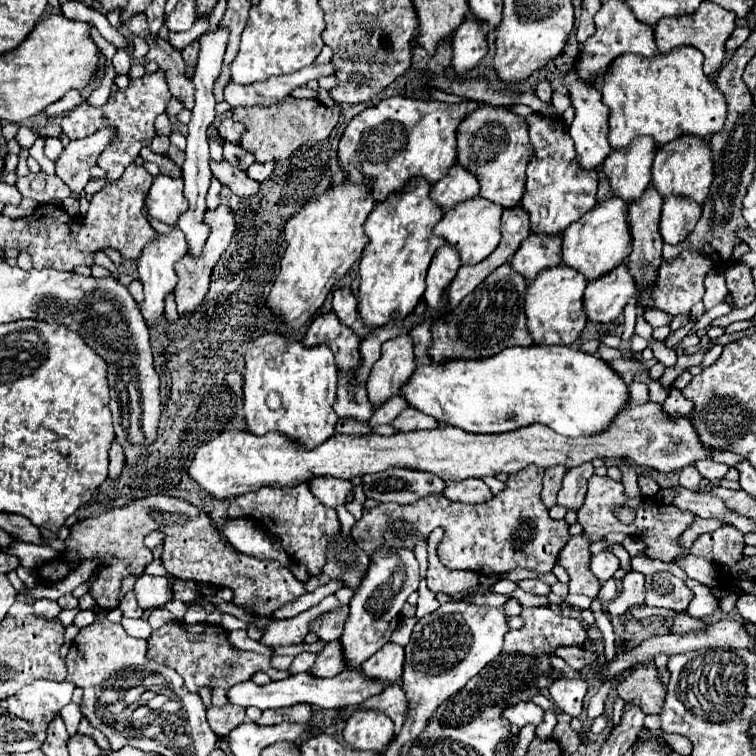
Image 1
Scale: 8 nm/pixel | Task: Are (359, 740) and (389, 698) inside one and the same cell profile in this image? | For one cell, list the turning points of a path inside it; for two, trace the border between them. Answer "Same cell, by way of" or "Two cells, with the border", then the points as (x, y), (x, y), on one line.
Two cells, with the border (345, 719), (355, 712), (356, 709), (373, 709), (375, 712), (385, 713), (385, 716), (388, 716), (394, 722), (392, 740)

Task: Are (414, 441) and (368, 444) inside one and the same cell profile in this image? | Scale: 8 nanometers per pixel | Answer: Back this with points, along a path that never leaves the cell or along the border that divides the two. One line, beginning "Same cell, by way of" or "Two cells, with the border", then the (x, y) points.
Same cell, by way of (392, 444)

